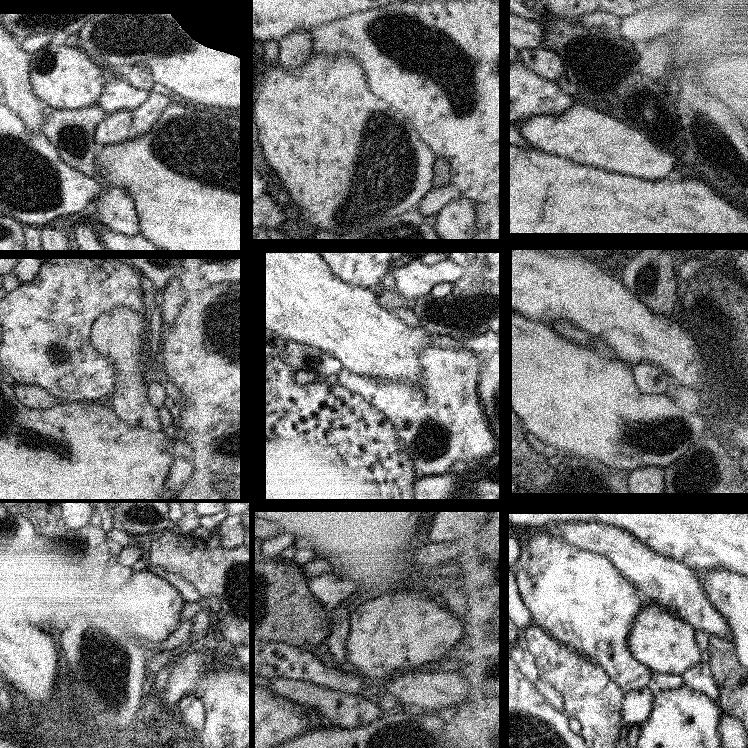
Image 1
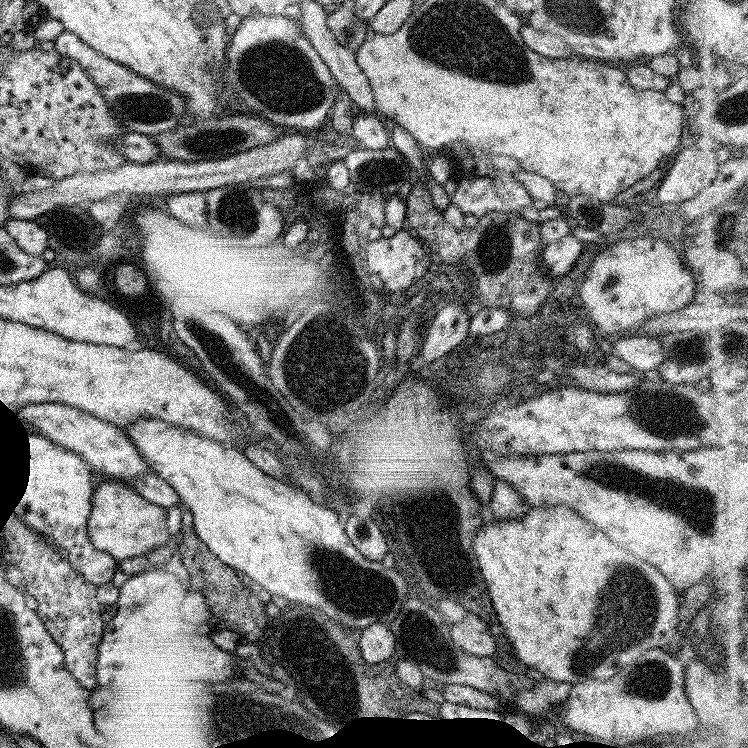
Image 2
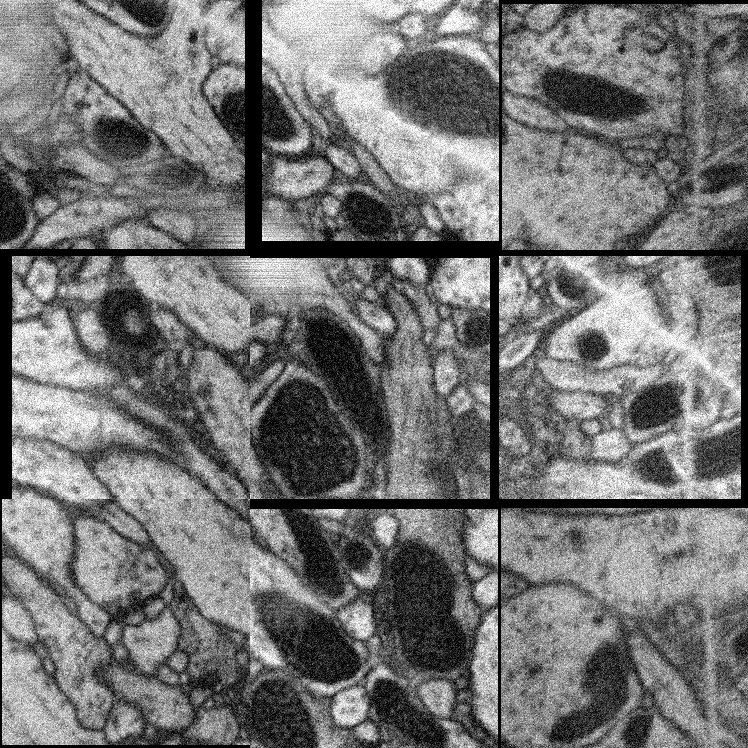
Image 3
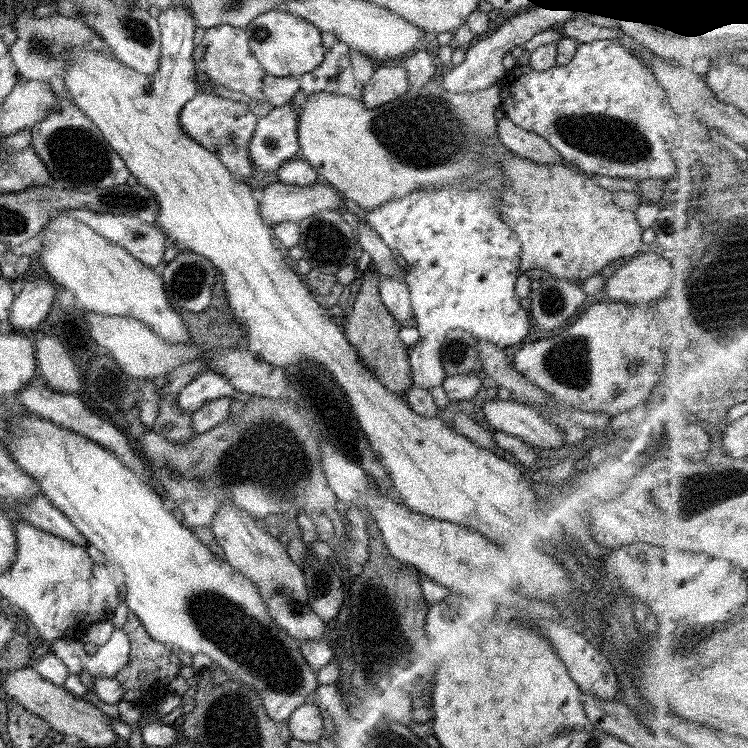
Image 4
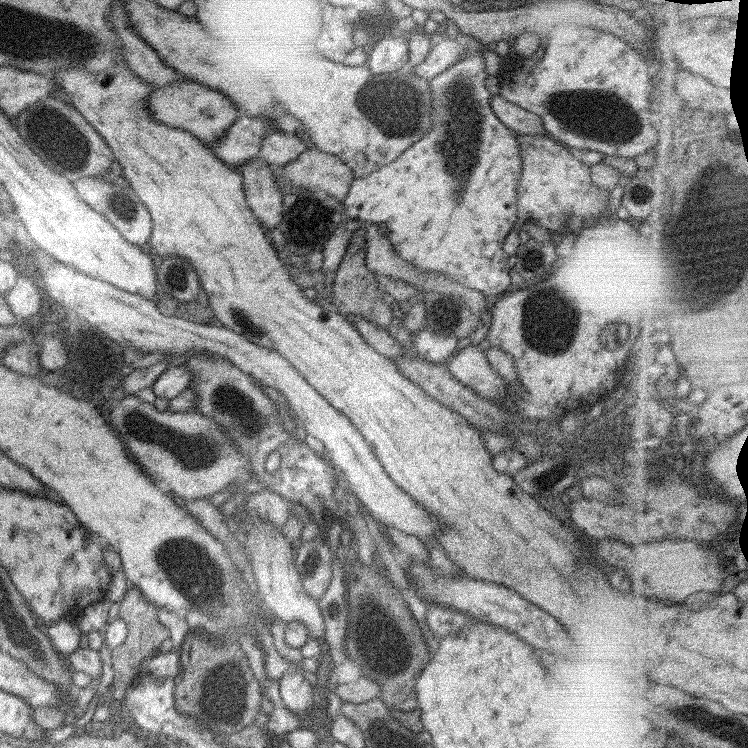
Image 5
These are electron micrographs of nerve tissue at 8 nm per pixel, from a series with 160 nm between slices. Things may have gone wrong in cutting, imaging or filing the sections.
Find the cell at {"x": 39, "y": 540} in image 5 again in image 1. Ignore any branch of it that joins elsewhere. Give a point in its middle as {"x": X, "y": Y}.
{"x": 665, "y": 645}

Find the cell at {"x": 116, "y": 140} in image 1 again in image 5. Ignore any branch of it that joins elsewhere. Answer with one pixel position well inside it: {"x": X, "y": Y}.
{"x": 394, "y": 54}

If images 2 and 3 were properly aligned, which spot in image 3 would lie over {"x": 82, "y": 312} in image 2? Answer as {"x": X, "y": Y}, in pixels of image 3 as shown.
{"x": 84, "y": 355}

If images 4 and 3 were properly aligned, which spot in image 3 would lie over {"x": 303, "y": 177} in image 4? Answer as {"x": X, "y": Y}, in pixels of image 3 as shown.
{"x": 331, "y": 145}

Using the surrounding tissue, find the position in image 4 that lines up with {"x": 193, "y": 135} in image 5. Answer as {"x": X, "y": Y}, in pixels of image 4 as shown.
{"x": 203, "y": 158}

